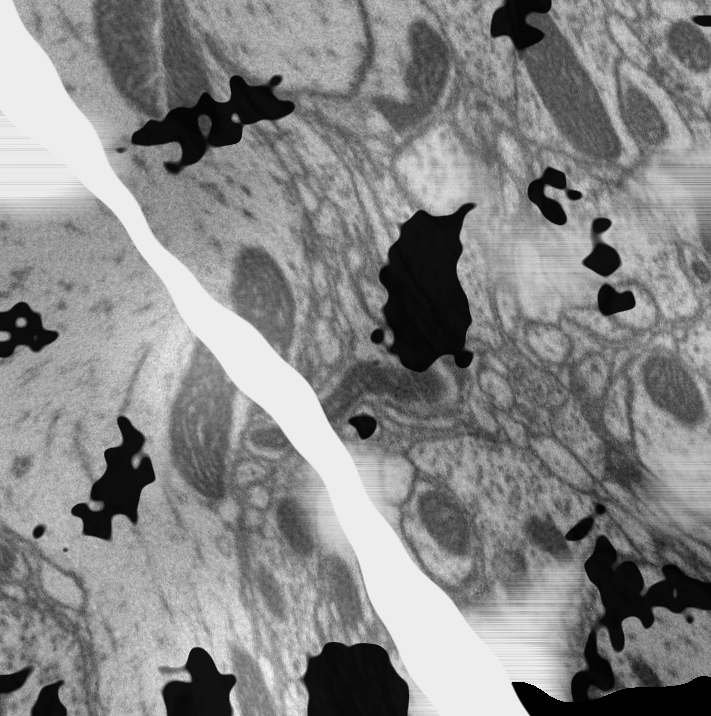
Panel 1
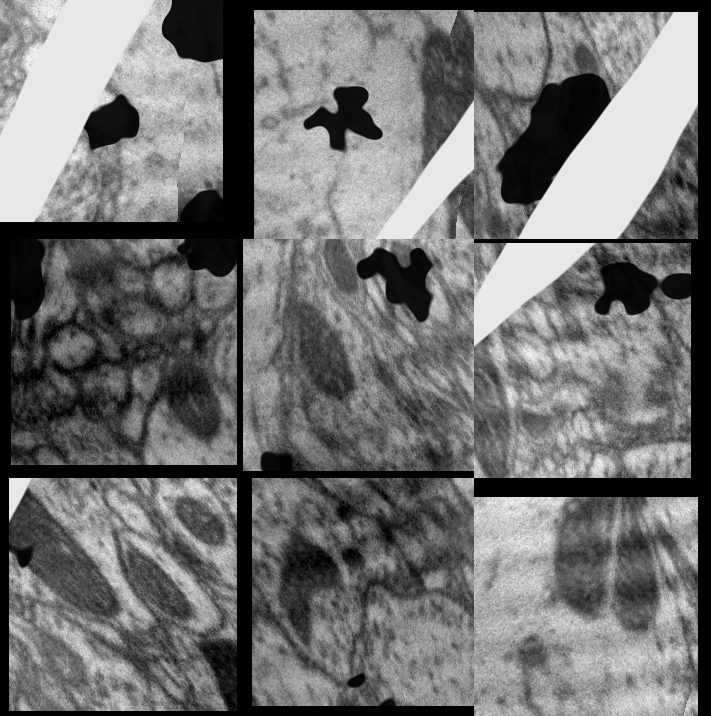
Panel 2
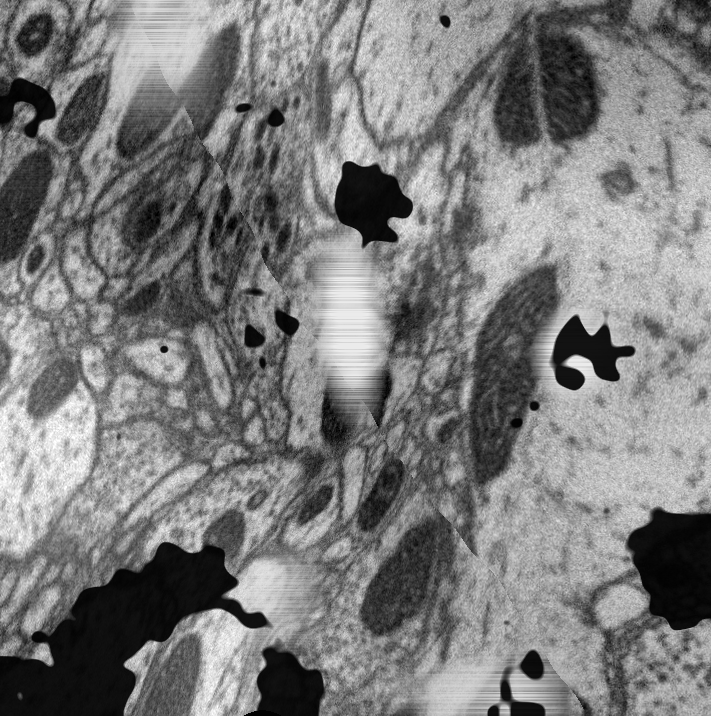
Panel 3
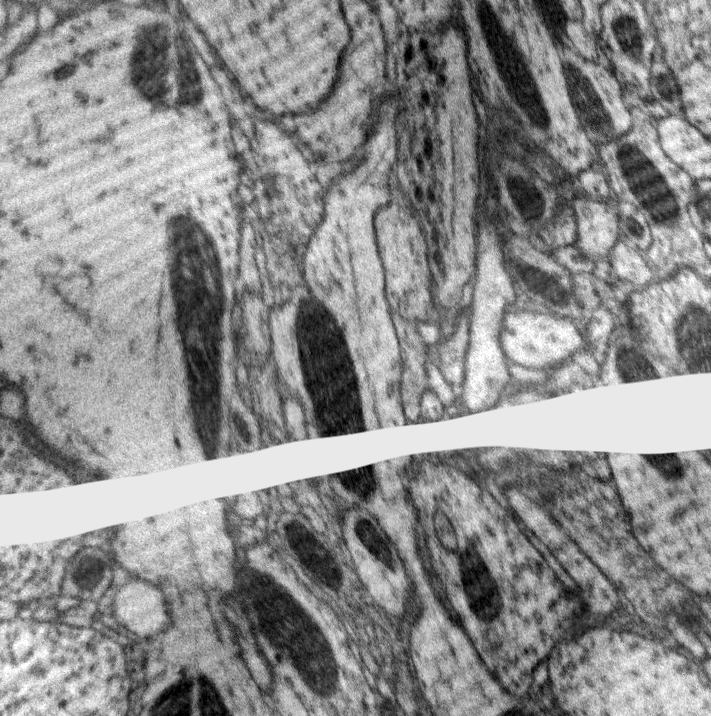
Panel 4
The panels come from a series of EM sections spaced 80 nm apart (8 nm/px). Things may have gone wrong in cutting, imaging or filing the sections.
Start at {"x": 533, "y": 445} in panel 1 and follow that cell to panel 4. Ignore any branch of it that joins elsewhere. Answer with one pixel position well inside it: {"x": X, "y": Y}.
{"x": 598, "y": 590}

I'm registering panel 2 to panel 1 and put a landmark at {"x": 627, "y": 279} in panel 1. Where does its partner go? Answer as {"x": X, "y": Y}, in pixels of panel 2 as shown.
{"x": 163, "y": 270}

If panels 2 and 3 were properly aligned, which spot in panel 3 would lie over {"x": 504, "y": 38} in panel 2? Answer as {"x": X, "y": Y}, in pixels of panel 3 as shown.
{"x": 396, "y": 62}

